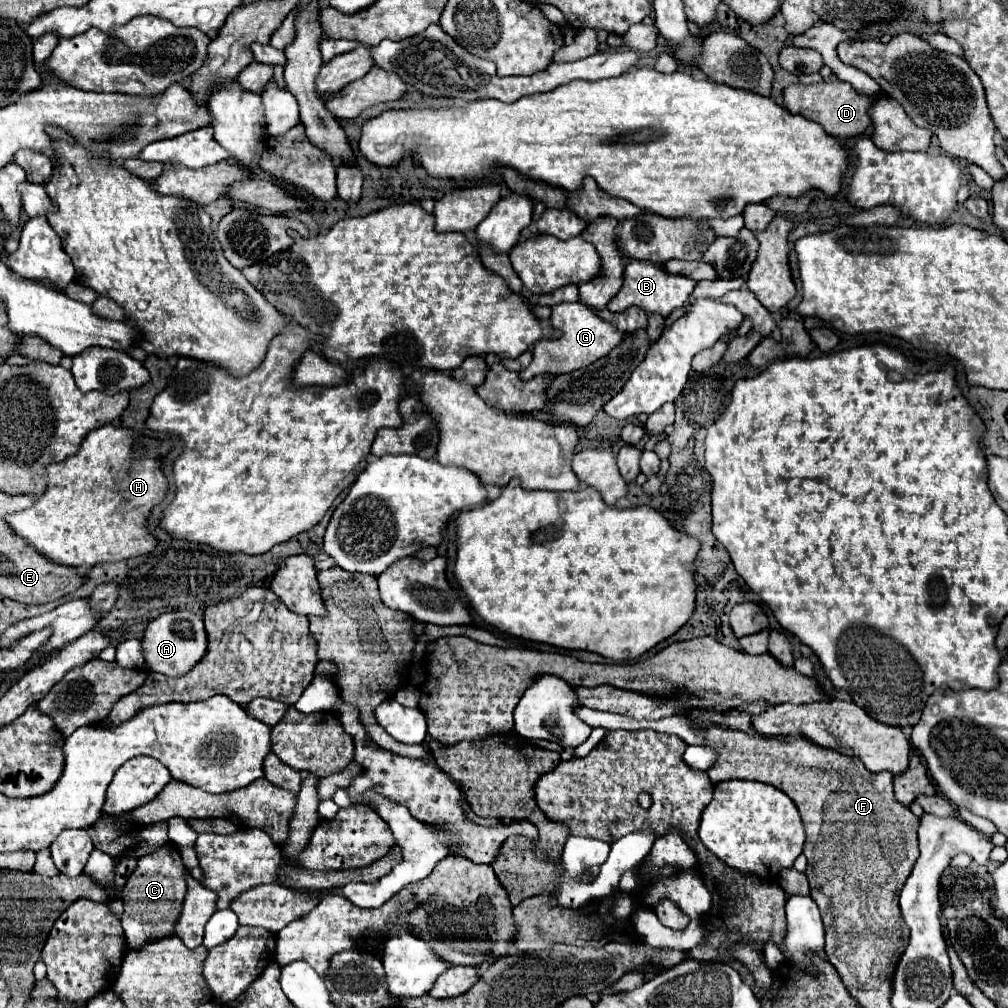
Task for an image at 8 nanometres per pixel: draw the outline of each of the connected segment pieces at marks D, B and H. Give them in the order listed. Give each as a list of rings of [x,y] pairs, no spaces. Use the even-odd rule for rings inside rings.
[[[823,81],[823,83],[813,83],[813,85],[789,85],[783,91],[783,105],[789,113],[803,115],[809,121],[819,123],[827,135],[833,137],[853,137],[861,135],[869,125],[869,115],[867,107],[875,101],[875,97],[865,97],[859,95],[849,83],[843,81]]]
[[[631,261],[627,267],[625,267],[625,275],[623,275],[623,287],[621,291],[615,295],[615,299],[611,299],[611,303],[607,305],[609,311],[613,313],[621,313],[629,307],[639,307],[643,309],[645,313],[649,315],[661,315],[663,319],[683,307],[691,295],[695,287],[695,281],[683,277],[683,275],[671,275],[671,273],[665,273],[659,269],[659,265],[653,265],[653,263],[643,263],[643,261]]]
[[[103,425],[101,429],[91,431],[79,451],[55,465],[47,467],[47,489],[41,497],[37,497],[35,505],[9,513],[3,517],[3,521],[19,535],[25,539],[27,545],[33,545],[41,555],[45,555],[49,561],[57,565],[67,565],[67,567],[93,567],[99,563],[109,563],[109,561],[123,561],[135,555],[145,555],[147,551],[155,549],[155,539],[147,533],[147,515],[153,505],[157,505],[167,491],[167,479],[161,473],[159,457],[163,457],[169,451],[169,443],[153,443],[145,441],[149,447],[147,453],[137,453],[133,451],[137,433],[113,425]]]

